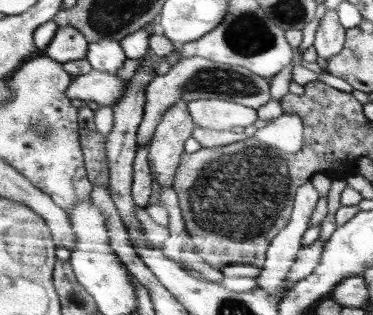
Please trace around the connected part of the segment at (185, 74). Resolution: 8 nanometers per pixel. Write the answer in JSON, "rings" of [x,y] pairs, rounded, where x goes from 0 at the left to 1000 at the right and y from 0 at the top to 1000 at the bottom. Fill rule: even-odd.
{"rings":[[[504,181],[480,190],[442,238],[418,238],[391,270],[391,340],[381,390],[370,403],[370,467],[405,448],[445,352],[480,317],[515,324],[555,308],[595,308],[638,317],[646,333],[692,349],[724,317],[724,257],[641,206],[592,203],[550,181]]]}

